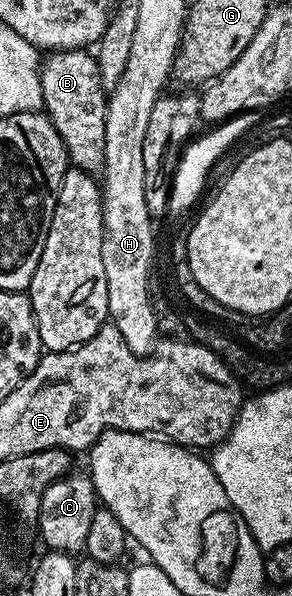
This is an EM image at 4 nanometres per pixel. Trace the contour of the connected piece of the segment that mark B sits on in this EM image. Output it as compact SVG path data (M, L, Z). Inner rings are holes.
M66 49L56 50L48 57L40 66L44 112L61 135L68 162L74 168L96 170L104 159L108 96L94 54L84 49Z

